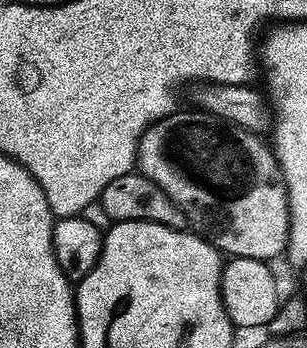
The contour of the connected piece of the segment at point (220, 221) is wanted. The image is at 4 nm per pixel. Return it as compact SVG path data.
M202 110L190 111L176 111L143 131L143 137L139 139L138 171L142 172L144 176L147 176L153 182L157 182L157 186L161 186L161 190L165 190L165 194L169 194L169 198L173 198L175 205L185 213L188 221L192 225L196 224L194 227L202 233L210 244L218 248L220 253L226 254L228 257L244 256L245 258L266 260L268 262L274 261L274 256L282 257L287 250L287 239L291 229L291 211L287 205L287 188L283 185L283 174L279 170L279 163L275 161L272 145L268 141L266 144L262 135L249 132L245 128L238 128L236 124L228 124L226 120L221 120L218 116L209 116Z

